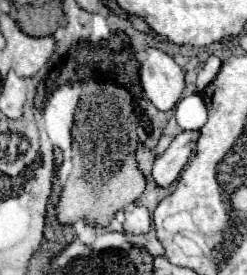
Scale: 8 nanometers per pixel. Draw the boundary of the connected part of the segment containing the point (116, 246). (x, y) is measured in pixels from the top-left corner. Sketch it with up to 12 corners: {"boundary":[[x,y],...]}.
{"boundary":[[118,232],[102,233],[88,246],[94,253],[128,251],[136,245]]}

